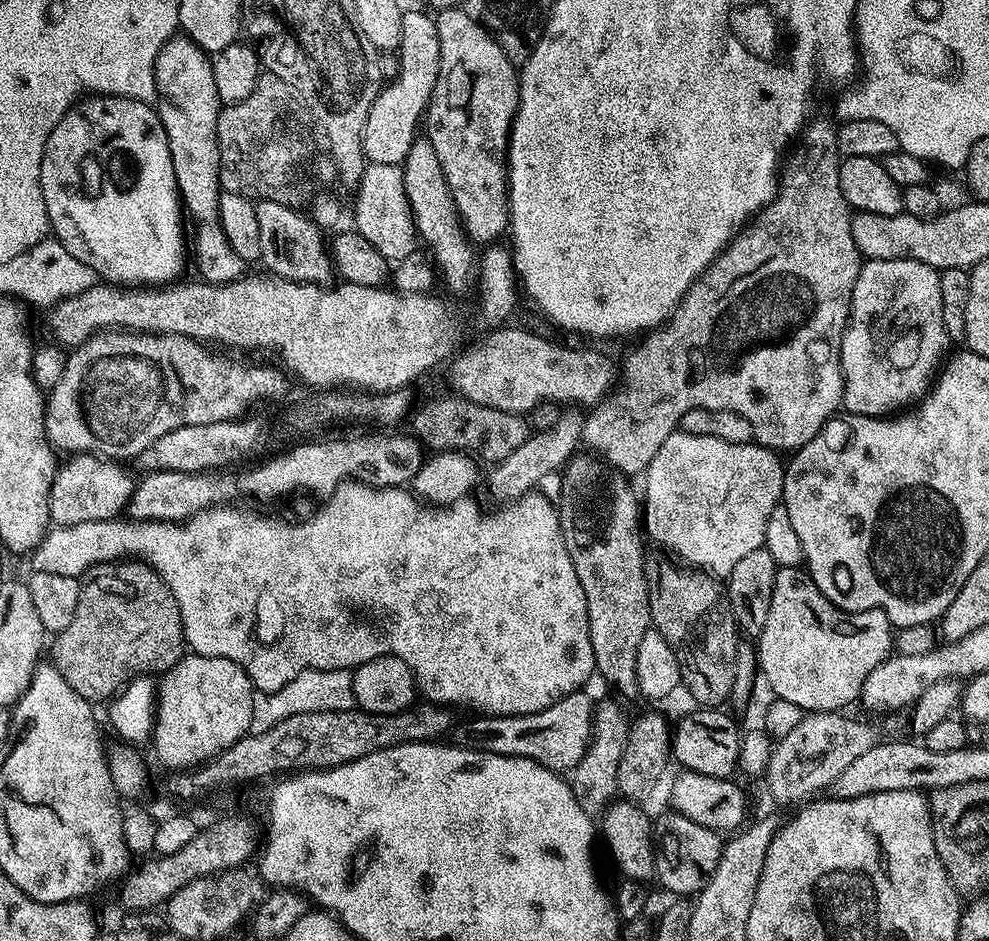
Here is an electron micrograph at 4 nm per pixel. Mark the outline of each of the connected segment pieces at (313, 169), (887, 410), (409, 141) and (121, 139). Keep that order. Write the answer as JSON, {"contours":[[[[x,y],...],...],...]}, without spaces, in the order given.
{"contours":[[[[271,70],[261,74],[250,98],[221,111],[216,141],[220,151],[221,189],[242,194],[247,200],[273,200],[300,210],[311,205],[332,183],[337,183],[336,162],[310,123],[300,97]]],[[[868,260],[861,263],[860,273],[854,282],[848,327],[840,339],[843,411],[854,416],[884,418],[915,405],[928,395],[948,347],[950,341],[942,322],[942,290],[937,269],[917,260]]],[[[405,11],[402,42],[398,49],[400,73],[396,76],[396,84],[381,87],[380,97],[374,106],[370,106],[370,118],[364,131],[364,154],[373,164],[403,165],[432,101],[436,77],[440,75],[440,43],[435,19],[424,12]]],[[[92,94],[81,99],[76,107],[64,115],[62,122],[58,122],[58,126],[50,134],[40,167],[40,185],[48,211],[48,222],[55,239],[60,240],[62,246],[74,258],[96,272],[101,281],[117,286],[168,286],[183,277],[180,275],[184,272],[184,260],[186,264],[186,224],[182,219],[180,191],[176,189],[172,145],[169,144],[164,124],[160,121],[160,112],[152,107],[151,103],[143,100],[131,100],[121,96]]]]}

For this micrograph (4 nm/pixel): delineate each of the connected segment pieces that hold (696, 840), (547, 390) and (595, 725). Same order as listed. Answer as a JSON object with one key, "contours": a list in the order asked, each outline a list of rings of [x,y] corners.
{"contours":[[[[668,810],[665,816],[656,816],[654,820],[654,843],[656,846],[656,880],[668,892],[680,898],[695,897],[710,882],[714,870],[720,861],[722,840],[715,831],[700,826],[682,813]]],[[[497,327],[481,348],[461,351],[451,361],[451,391],[455,395],[494,410],[531,414],[540,403],[546,402],[559,406],[595,406],[617,383],[618,368],[612,365],[610,357],[592,348],[551,344],[536,332],[508,327]]],[[[604,700],[595,705],[592,722],[592,743],[582,762],[570,773],[572,793],[587,816],[599,817],[617,795],[616,775],[618,762],[622,762],[622,750],[626,750],[630,720],[612,700]]]]}

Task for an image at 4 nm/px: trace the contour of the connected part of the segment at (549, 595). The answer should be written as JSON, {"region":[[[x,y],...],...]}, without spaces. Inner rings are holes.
{"region":[[[348,480],[347,483],[341,483],[337,486],[336,493],[333,494],[328,500],[323,501],[319,505],[321,507],[313,514],[309,520],[304,520],[301,524],[287,524],[284,520],[279,520],[276,516],[263,516],[260,512],[251,512],[248,508],[236,508],[238,506],[219,506],[206,509],[204,512],[194,513],[186,520],[175,523],[168,523],[165,520],[141,520],[139,522],[129,522],[124,518],[117,518],[115,520],[95,520],[94,522],[78,522],[74,526],[66,526],[65,528],[56,526],[51,530],[45,532],[43,540],[32,549],[30,559],[32,559],[32,572],[45,572],[46,574],[66,574],[67,576],[74,576],[77,578],[83,577],[84,573],[94,564],[102,564],[109,560],[123,560],[125,558],[135,558],[143,560],[145,564],[156,571],[156,573],[163,578],[170,590],[174,594],[174,598],[178,602],[178,610],[182,614],[182,626],[184,627],[184,642],[185,645],[195,655],[209,656],[210,658],[230,658],[230,662],[234,662],[238,666],[242,666],[242,670],[252,680],[253,689],[256,692],[273,692],[274,690],[282,690],[282,686],[286,682],[290,682],[299,672],[304,672],[308,668],[317,668],[318,670],[334,670],[335,668],[347,668],[355,670],[360,664],[370,662],[379,656],[393,656],[394,658],[402,658],[402,662],[406,662],[406,666],[410,666],[410,670],[416,676],[416,687],[419,695],[425,701],[434,704],[443,704],[445,706],[453,706],[452,704],[461,704],[464,708],[477,708],[477,713],[485,716],[521,716],[522,714],[534,714],[538,710],[546,710],[546,706],[554,706],[554,702],[558,702],[562,698],[566,698],[571,692],[579,692],[585,687],[584,683],[587,682],[591,676],[596,672],[596,663],[594,662],[594,646],[590,646],[590,634],[588,633],[588,615],[586,614],[586,594],[582,594],[582,582],[578,582],[578,574],[574,574],[574,562],[570,562],[570,554],[566,550],[566,542],[562,538],[562,530],[560,529],[560,513],[557,505],[547,497],[540,494],[540,492],[533,490],[527,496],[523,496],[520,500],[509,503],[507,506],[500,506],[497,512],[492,512],[489,516],[484,516],[484,512],[475,504],[472,498],[462,499],[455,501],[447,506],[425,506],[407,487],[397,488],[373,488],[372,486],[360,483],[357,480]]]}

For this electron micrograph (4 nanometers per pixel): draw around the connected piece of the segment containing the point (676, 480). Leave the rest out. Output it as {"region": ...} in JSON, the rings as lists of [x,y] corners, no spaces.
{"region":[[[679,430],[670,433],[642,476],[642,528],[647,539],[673,552],[689,569],[727,578],[744,555],[764,546],[766,521],[784,494],[785,465],[779,459],[773,449],[755,442],[735,444]]]}

